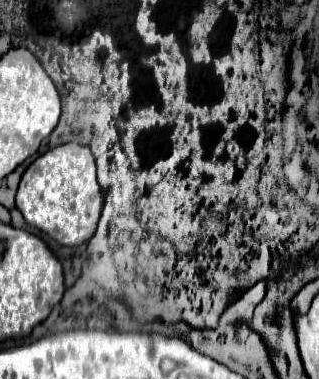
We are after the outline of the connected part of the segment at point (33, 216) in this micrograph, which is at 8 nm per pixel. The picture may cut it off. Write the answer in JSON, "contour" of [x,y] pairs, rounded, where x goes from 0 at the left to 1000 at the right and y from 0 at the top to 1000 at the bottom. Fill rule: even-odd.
{"contour":[[[238,375],[176,385],[119,412],[75,454],[50,512],[50,549],[94,596],[144,612],[194,649],[251,649],[276,639],[320,559],[320,501],[301,475],[301,427],[276,385]]]}

